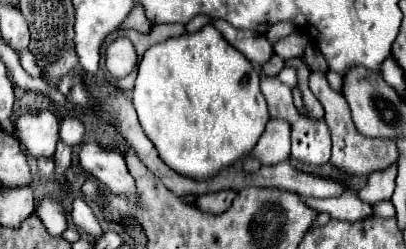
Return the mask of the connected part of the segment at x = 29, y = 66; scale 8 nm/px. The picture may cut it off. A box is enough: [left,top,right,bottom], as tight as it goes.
[17,51,42,78]

